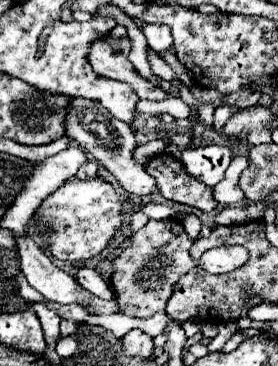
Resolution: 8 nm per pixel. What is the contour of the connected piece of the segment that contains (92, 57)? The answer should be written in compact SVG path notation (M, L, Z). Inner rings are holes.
M104 36L90 48L88 62L92 64L96 74L130 84L132 90L138 94L138 98L156 100L156 102L172 98L170 92L166 92L160 86L152 86L152 82L148 82L146 78L136 74L134 66L128 60L128 52L130 52L128 38L120 40L114 36Z

